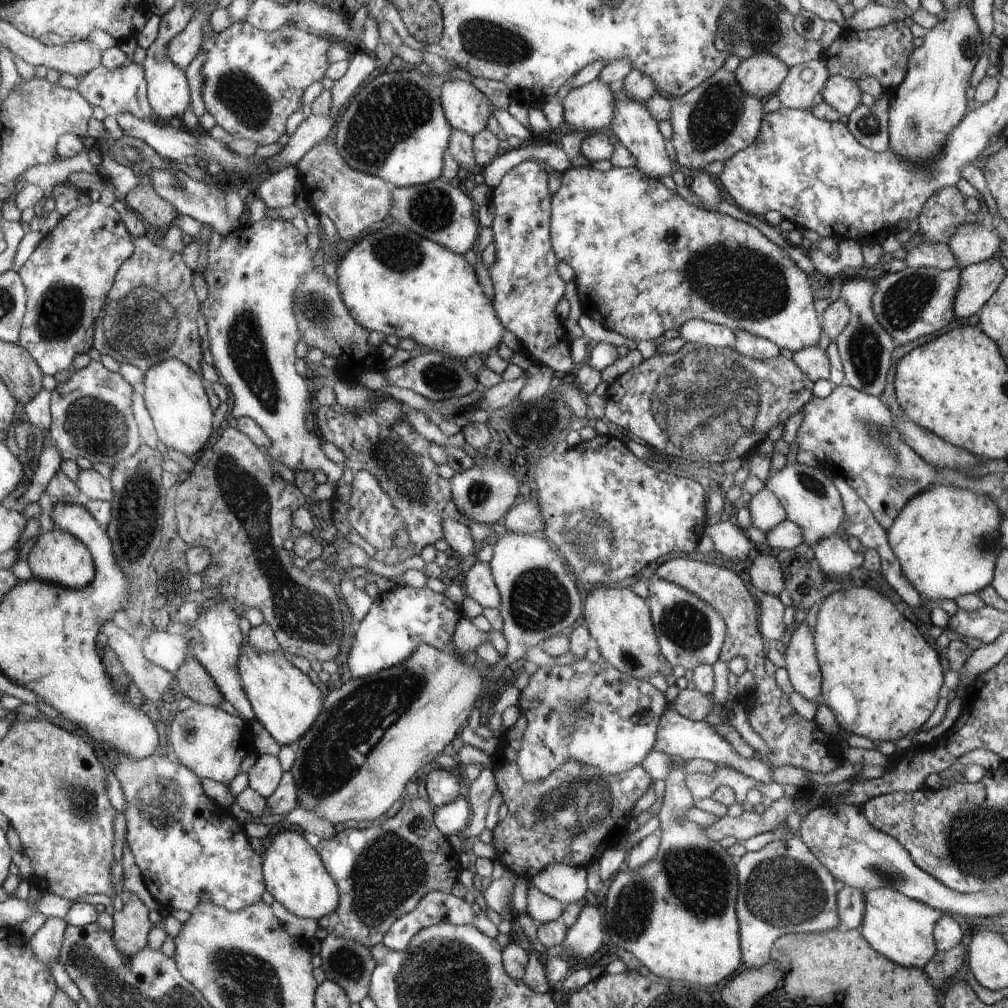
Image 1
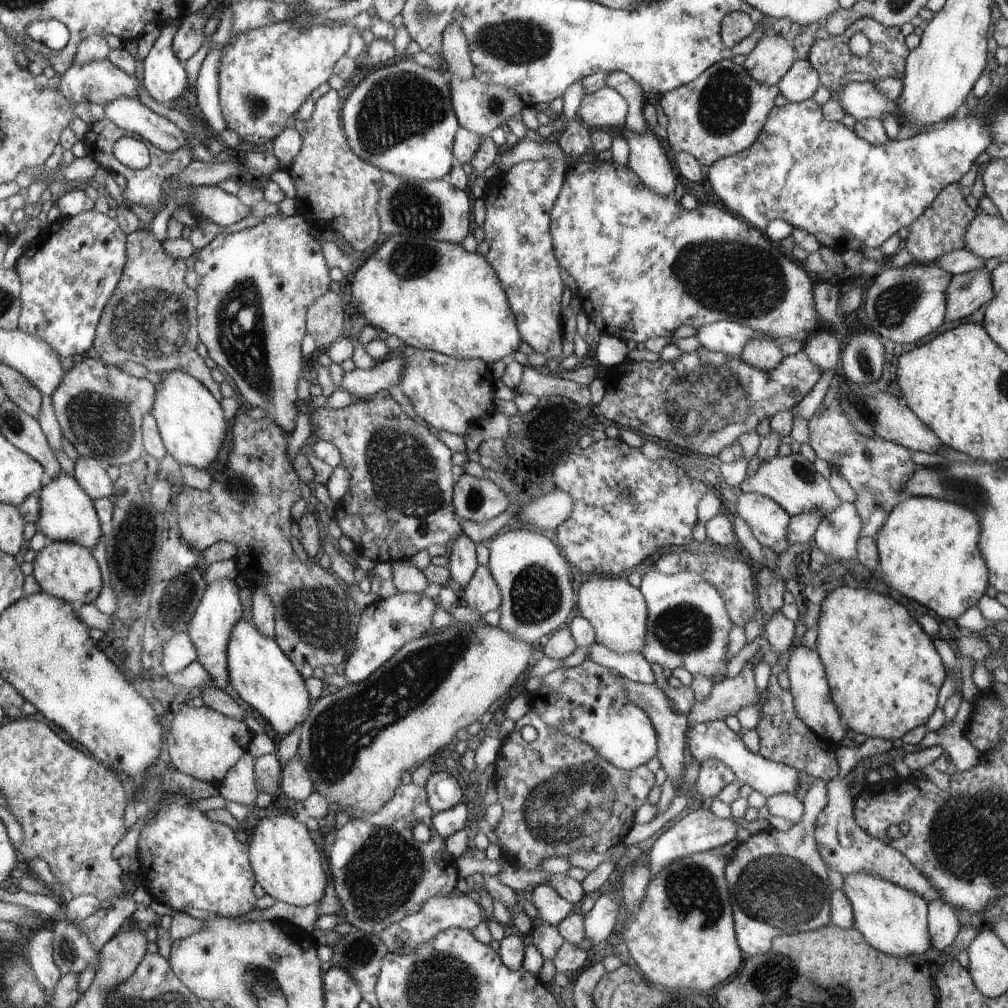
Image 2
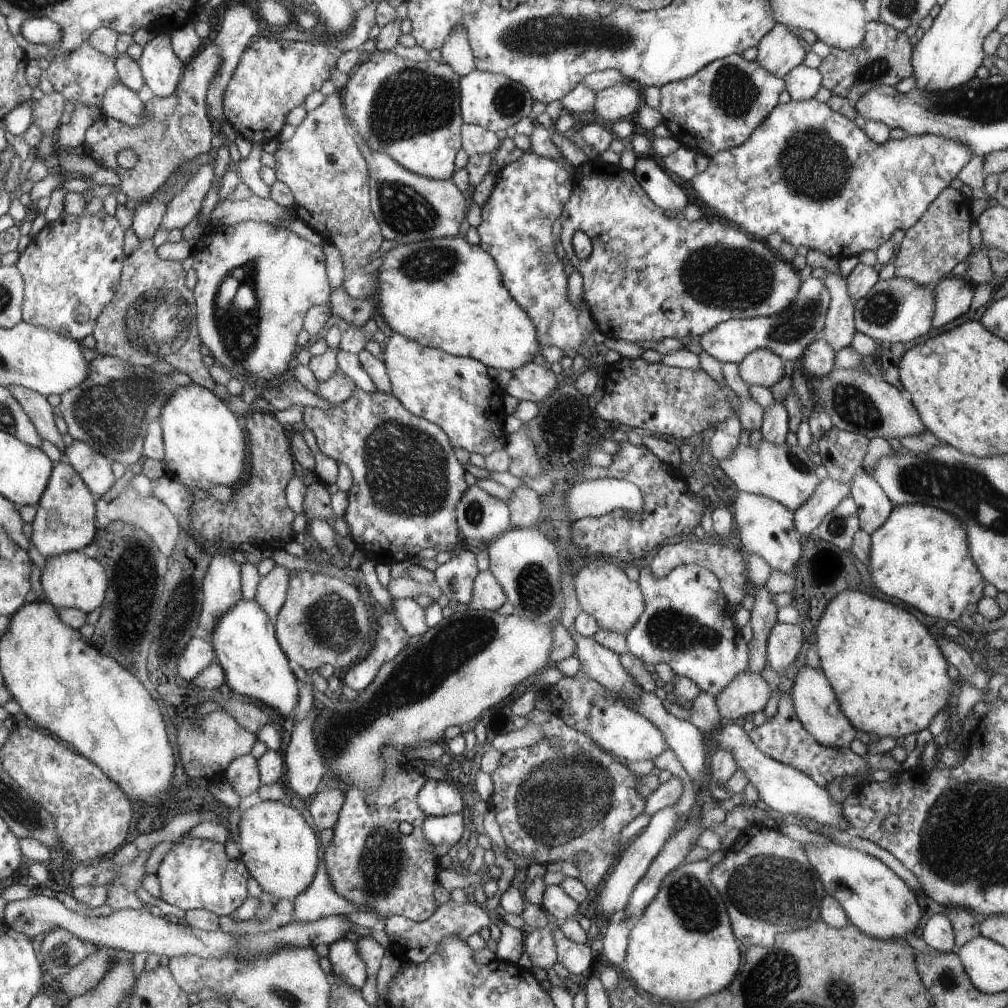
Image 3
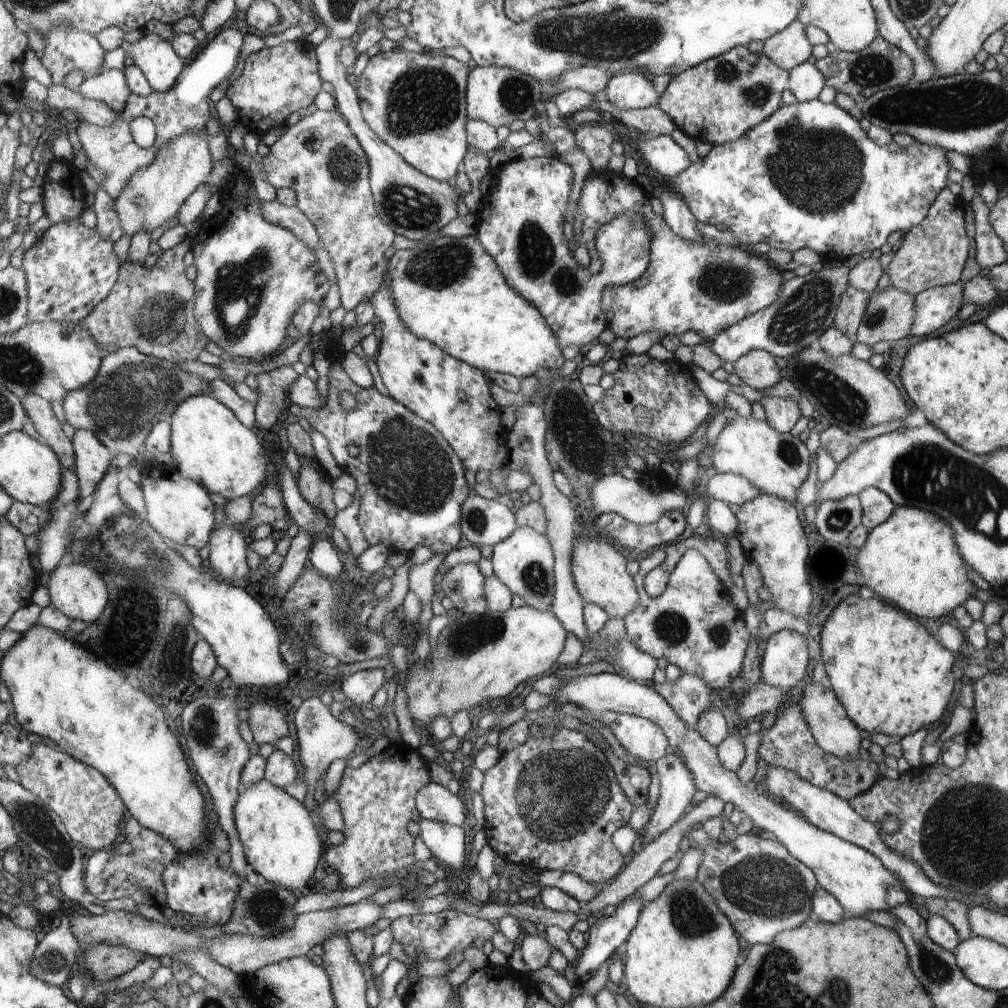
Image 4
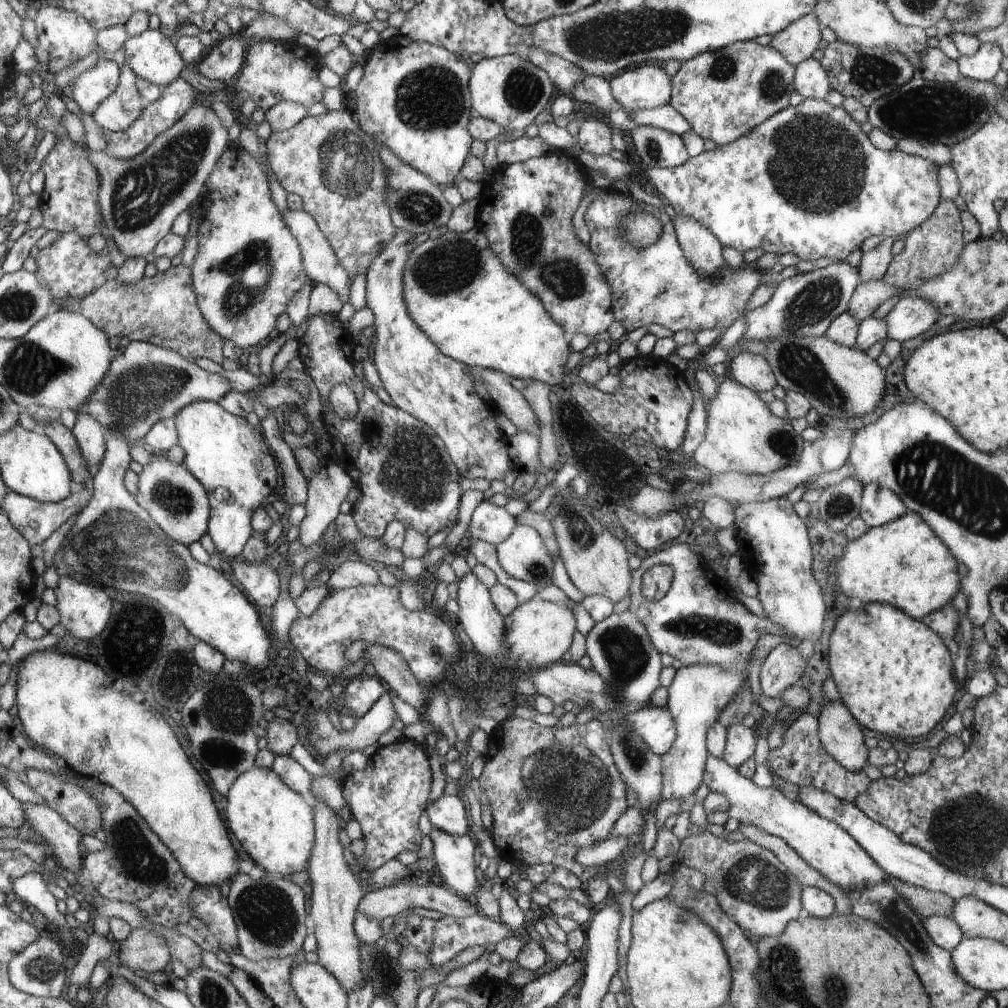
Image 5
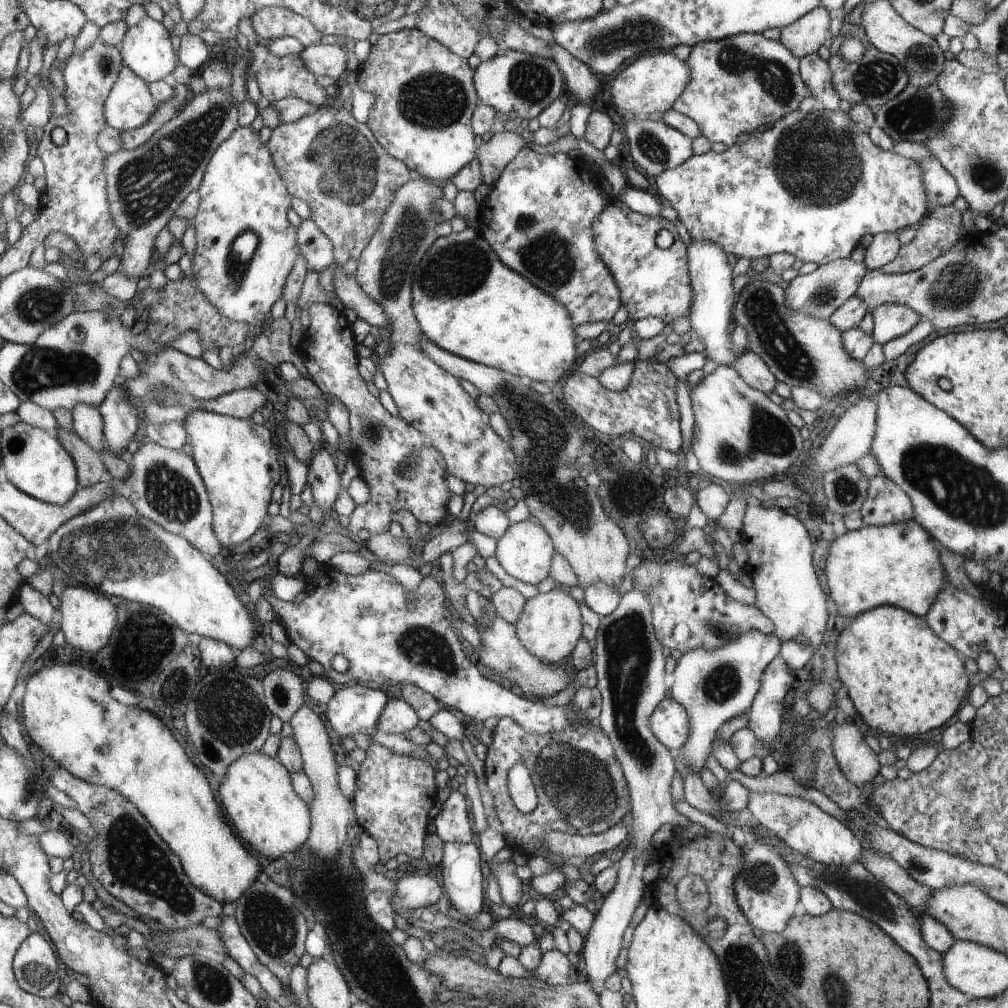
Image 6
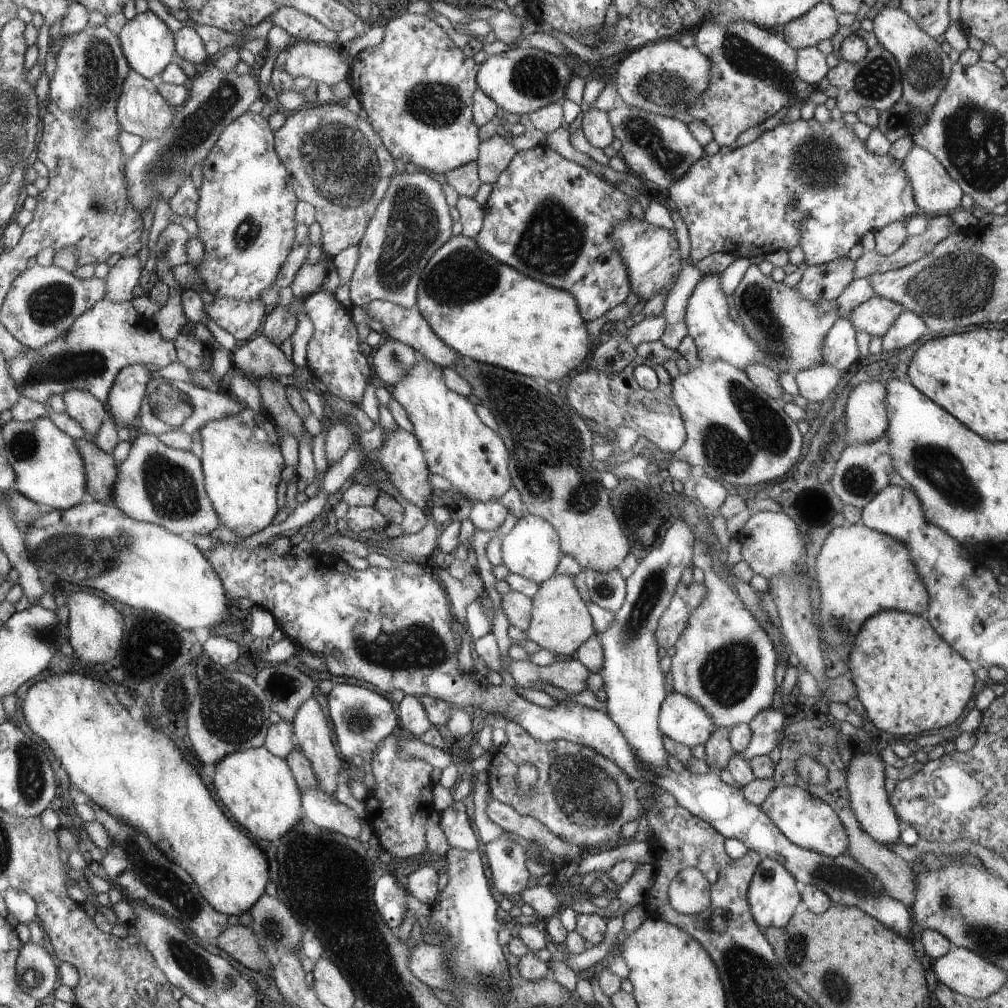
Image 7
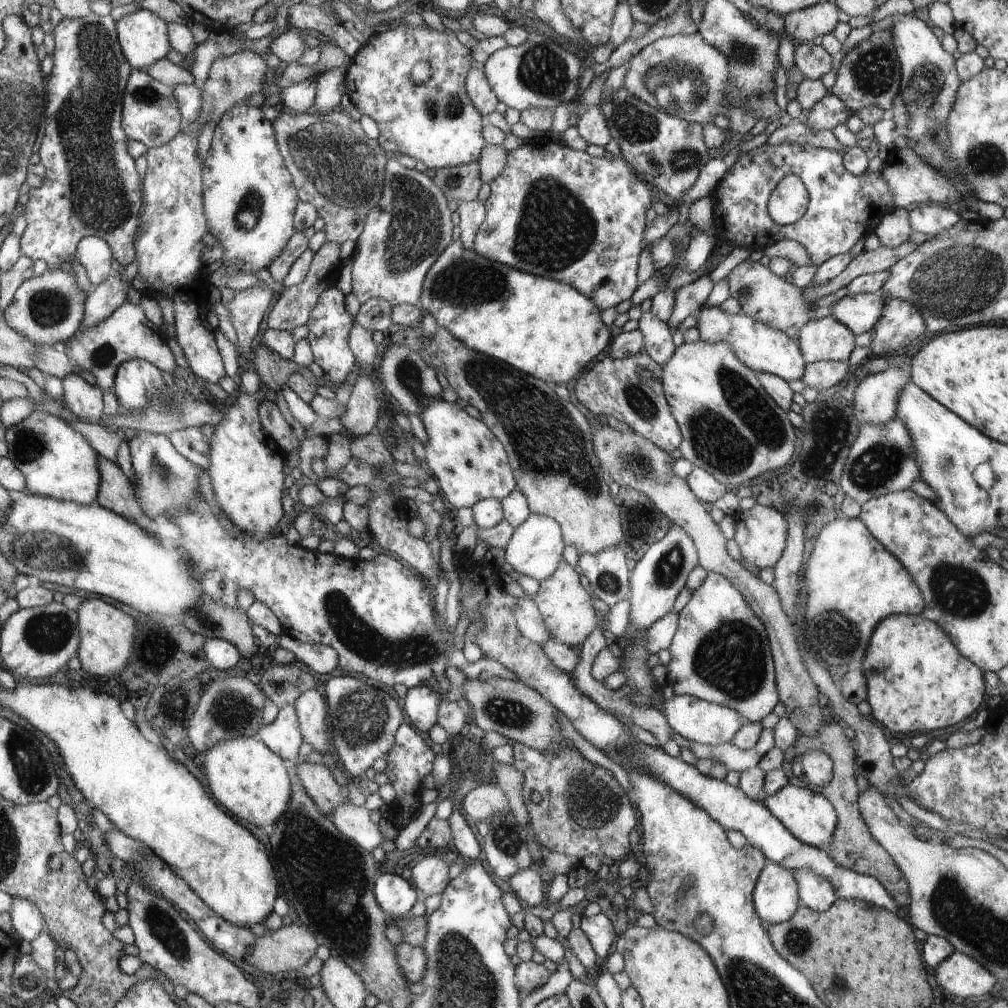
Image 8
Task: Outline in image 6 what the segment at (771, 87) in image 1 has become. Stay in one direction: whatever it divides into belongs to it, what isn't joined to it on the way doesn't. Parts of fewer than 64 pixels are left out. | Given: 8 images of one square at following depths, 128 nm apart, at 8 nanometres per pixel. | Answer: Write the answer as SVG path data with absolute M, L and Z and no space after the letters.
M824 6L816 7L788 27L781 28L779 40L801 60L808 54L816 53L816 50L824 44L832 19L832 12Z

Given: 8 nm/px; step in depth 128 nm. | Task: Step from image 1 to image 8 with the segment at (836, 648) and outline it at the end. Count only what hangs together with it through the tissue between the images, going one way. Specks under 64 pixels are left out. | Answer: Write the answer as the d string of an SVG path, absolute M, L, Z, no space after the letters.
M894 615L882 620L873 634L866 662L860 666L868 684L865 700L872 708L874 720L896 734L918 735L954 726L971 718L984 702L985 672L958 652L949 634L936 621L921 615Z

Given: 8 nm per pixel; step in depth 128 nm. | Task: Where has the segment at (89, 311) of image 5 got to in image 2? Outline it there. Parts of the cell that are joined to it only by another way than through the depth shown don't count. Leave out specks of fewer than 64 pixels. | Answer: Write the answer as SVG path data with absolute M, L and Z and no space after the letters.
M144 230L128 234L126 254L124 272L97 324L94 350L103 362L116 367L130 361L161 375L186 372L220 402L220 385L212 380L208 366L196 352L196 291L184 282L186 261L168 254L154 233Z

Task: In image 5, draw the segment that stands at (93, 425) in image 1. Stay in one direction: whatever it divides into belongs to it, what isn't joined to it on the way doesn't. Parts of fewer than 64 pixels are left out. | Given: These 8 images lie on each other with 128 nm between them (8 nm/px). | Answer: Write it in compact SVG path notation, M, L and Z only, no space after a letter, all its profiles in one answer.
M130 341L113 356L108 374L78 412L95 418L108 431L121 433L130 445L139 444L159 420L173 418L190 403L217 402L229 394L230 388L229 380L187 361L180 353Z

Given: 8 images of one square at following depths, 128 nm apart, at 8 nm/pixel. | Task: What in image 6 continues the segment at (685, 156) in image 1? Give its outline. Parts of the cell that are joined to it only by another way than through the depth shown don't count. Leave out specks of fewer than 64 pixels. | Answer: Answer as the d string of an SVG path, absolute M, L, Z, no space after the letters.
M742 33L719 41L702 41L694 46L686 62L692 69L692 79L672 109L694 120L701 134L711 143L734 146L740 135L752 134L764 124L776 123L789 112L798 111L802 98L812 96L801 79L800 58L795 57L780 40L766 39L761 34Z

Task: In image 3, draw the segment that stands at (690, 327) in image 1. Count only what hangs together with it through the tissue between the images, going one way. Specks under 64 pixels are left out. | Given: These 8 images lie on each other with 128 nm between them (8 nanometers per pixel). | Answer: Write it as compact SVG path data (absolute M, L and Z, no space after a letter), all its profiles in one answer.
M810 276L801 283L797 299L786 312L782 312L782 315L730 319L718 324L713 331L706 332L694 342L694 346L702 349L720 363L739 365L750 352L757 349L767 349L777 353L783 360L798 362L810 344L823 339L830 302L831 295L826 284Z

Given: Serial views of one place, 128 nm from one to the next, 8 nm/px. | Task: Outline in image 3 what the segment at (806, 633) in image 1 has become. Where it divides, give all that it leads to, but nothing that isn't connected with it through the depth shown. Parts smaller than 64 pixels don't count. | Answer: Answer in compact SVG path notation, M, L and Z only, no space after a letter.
M809 665L800 668L796 678L794 678L794 685L790 694L796 717L800 720L802 727L818 744L830 748L849 747L848 742L854 740L856 730L854 730L854 726L850 724L848 718L842 714L835 693L832 691L824 673Z

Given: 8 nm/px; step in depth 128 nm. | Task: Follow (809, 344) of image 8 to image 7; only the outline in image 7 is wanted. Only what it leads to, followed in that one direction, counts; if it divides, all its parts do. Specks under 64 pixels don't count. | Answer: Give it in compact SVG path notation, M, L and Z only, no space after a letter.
M839 317L825 339L825 363L842 372L848 370L852 364L862 366L863 360L858 351L856 332L856 328L848 319Z

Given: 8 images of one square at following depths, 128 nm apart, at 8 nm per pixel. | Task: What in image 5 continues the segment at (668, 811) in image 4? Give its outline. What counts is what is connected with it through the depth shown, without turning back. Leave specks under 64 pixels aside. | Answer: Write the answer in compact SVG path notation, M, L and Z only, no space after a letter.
M749 662L738 670L722 669L718 665L690 665L676 671L667 688L665 705L677 724L677 738L664 758L664 800L688 799L702 784L705 766L709 758L707 736L713 724L718 722L721 712L745 690L748 683Z

